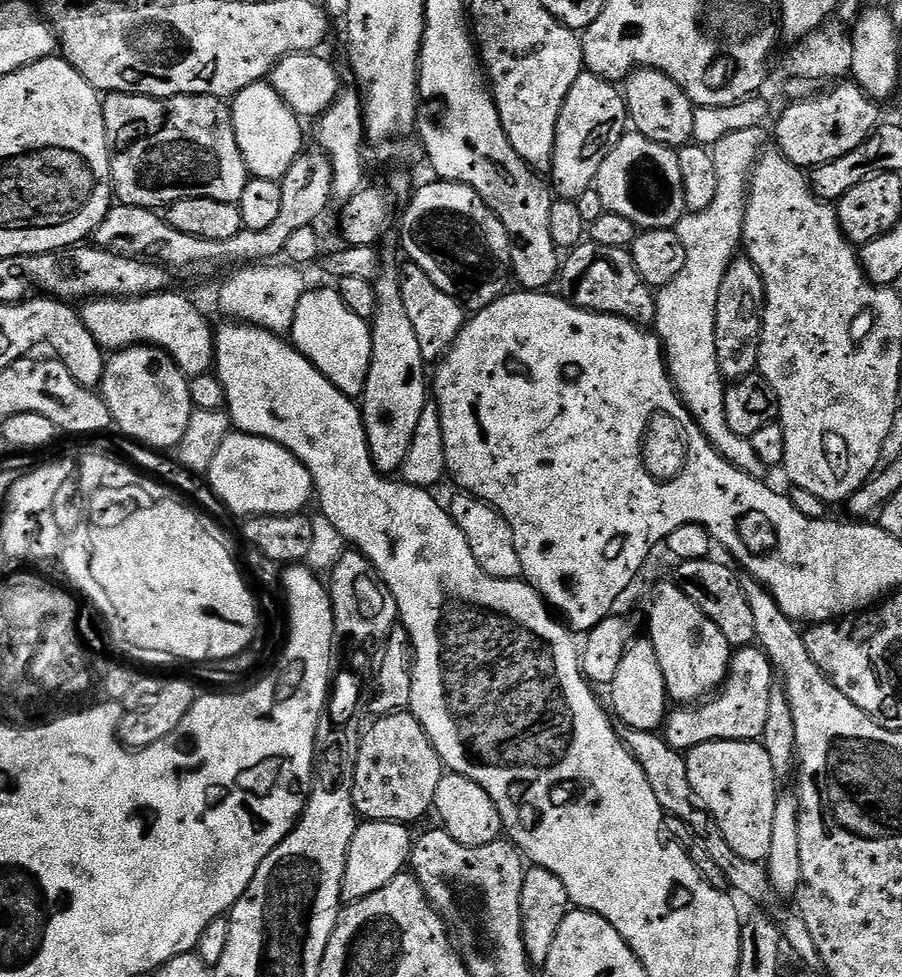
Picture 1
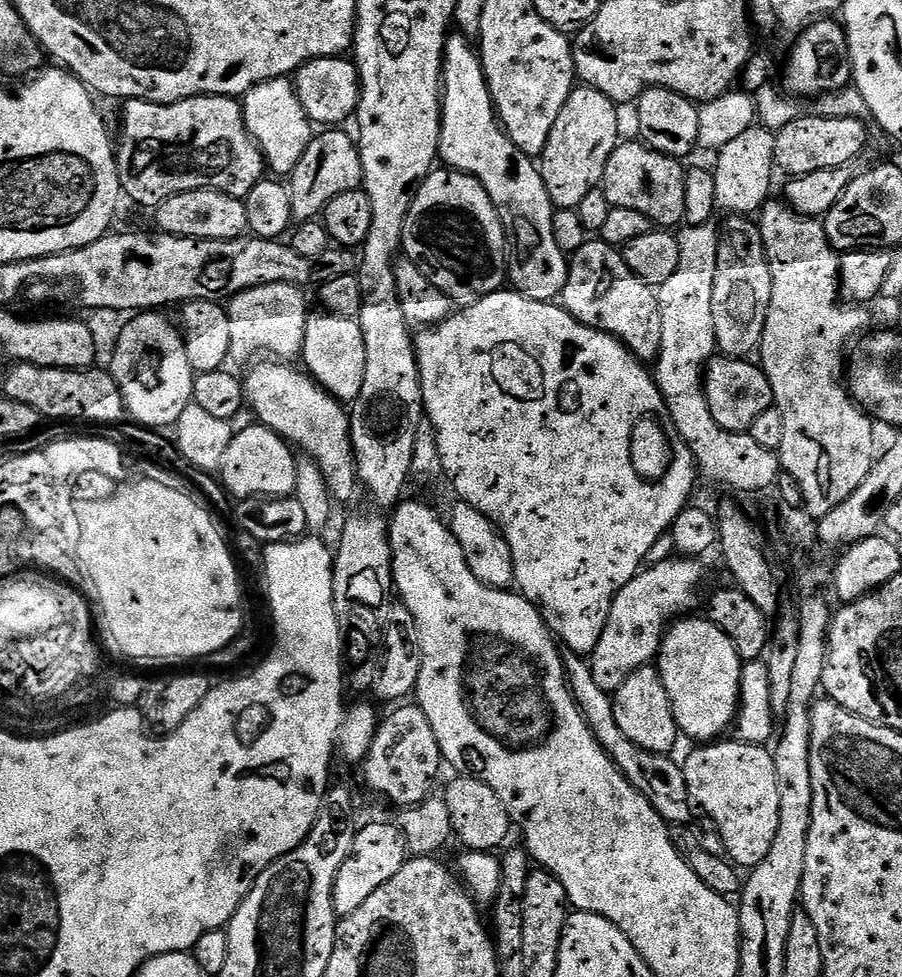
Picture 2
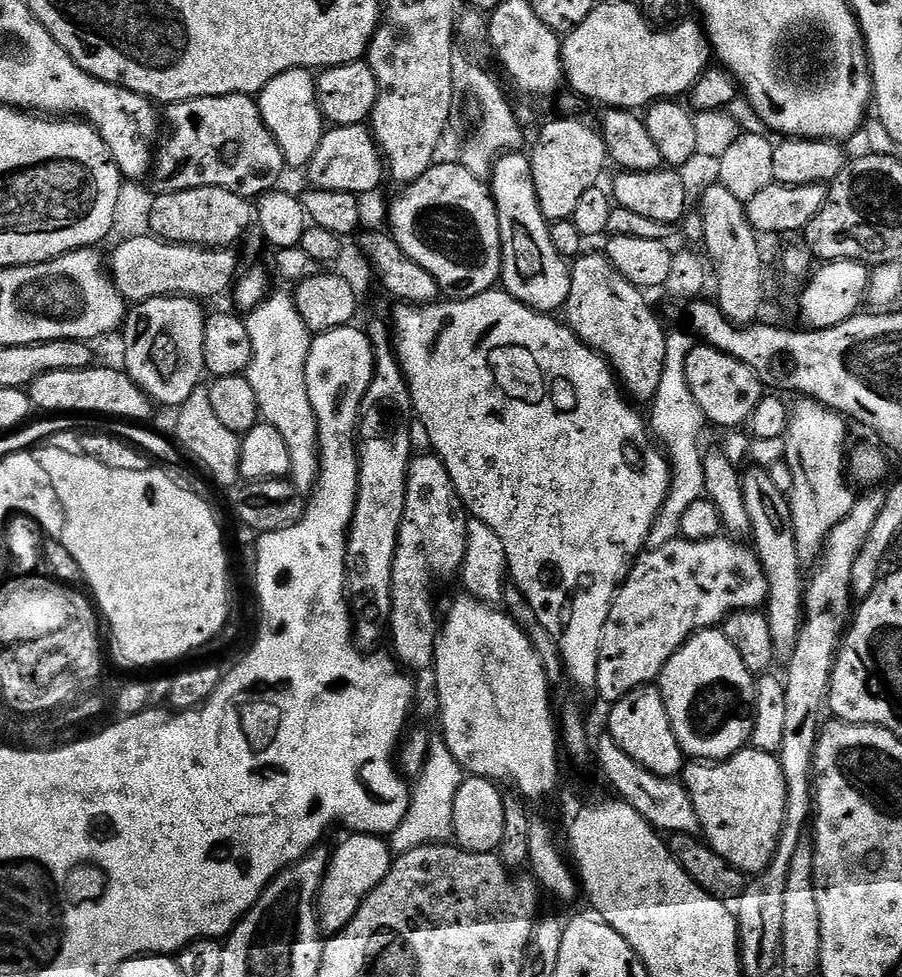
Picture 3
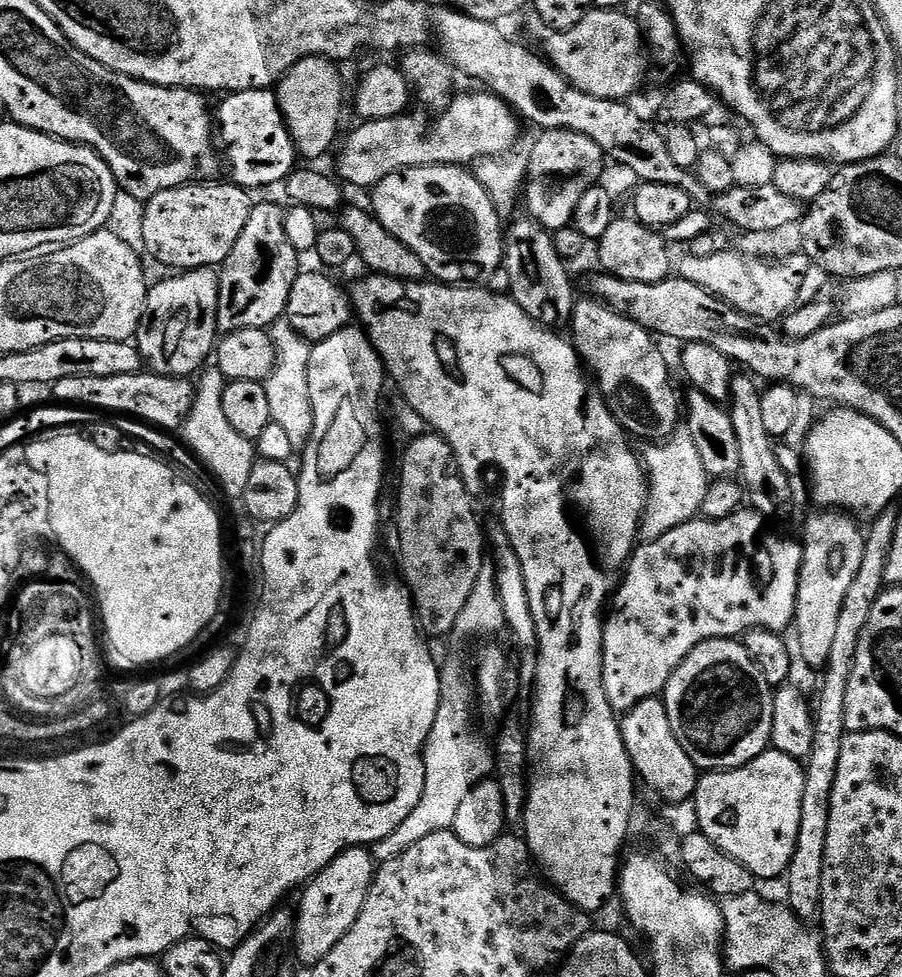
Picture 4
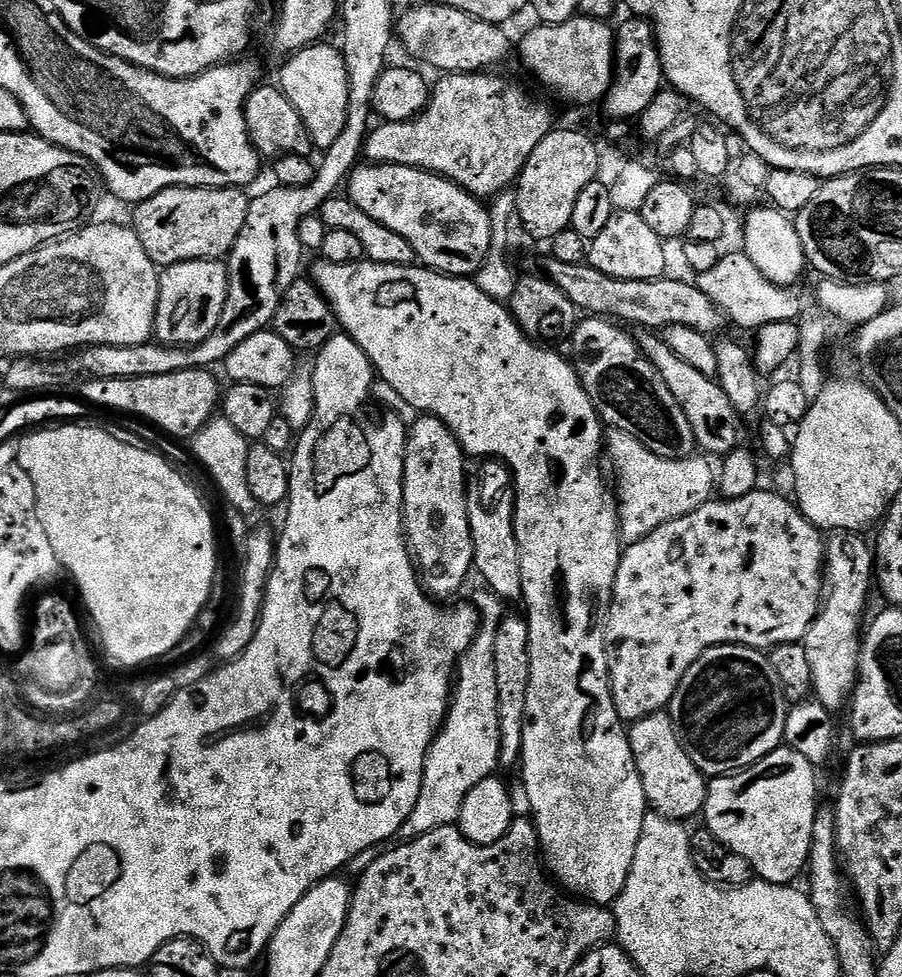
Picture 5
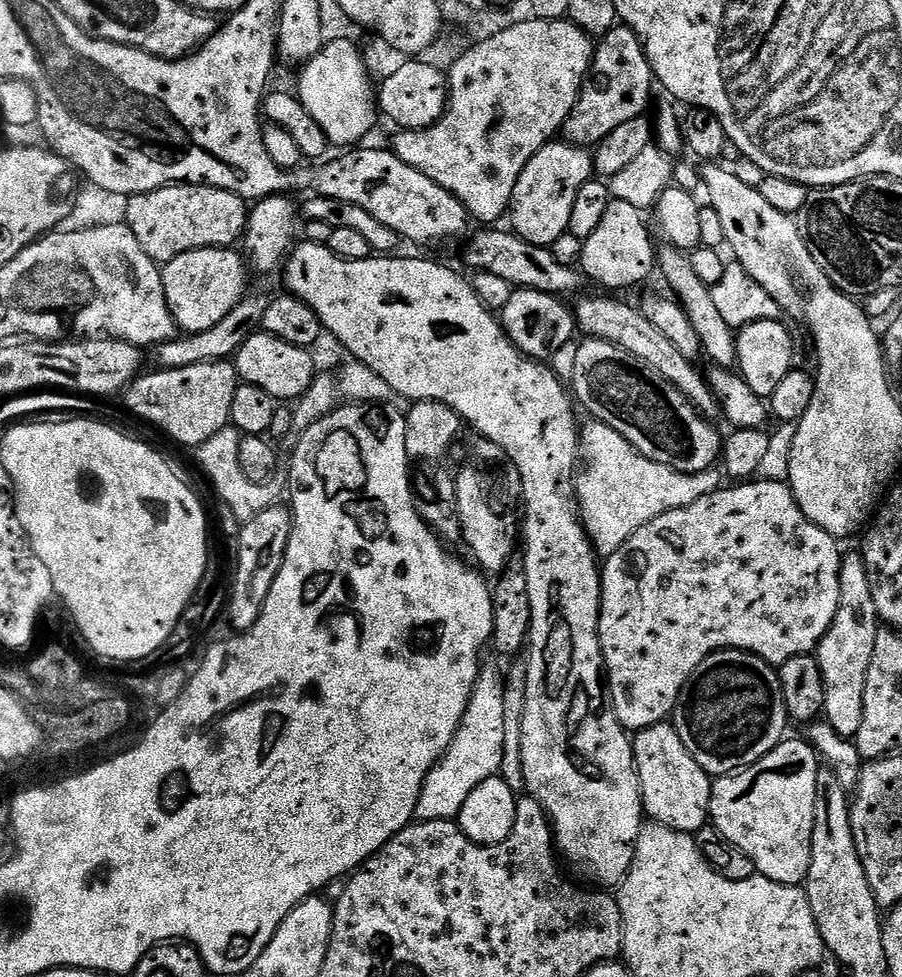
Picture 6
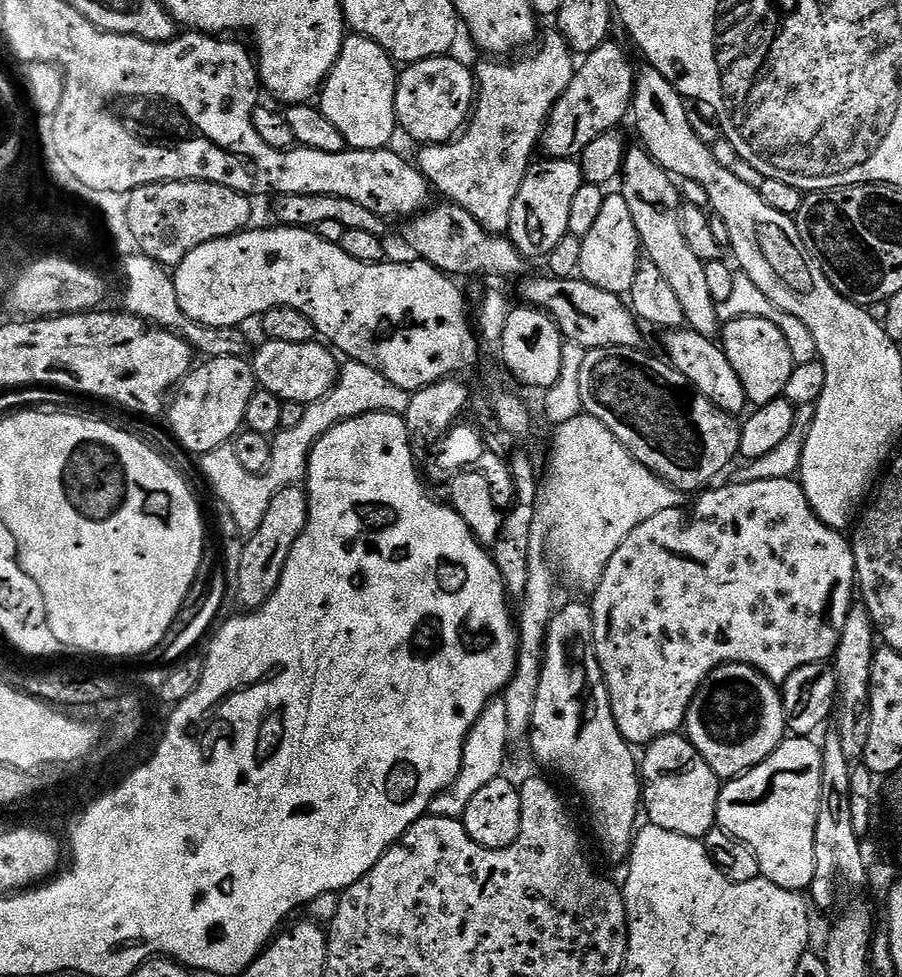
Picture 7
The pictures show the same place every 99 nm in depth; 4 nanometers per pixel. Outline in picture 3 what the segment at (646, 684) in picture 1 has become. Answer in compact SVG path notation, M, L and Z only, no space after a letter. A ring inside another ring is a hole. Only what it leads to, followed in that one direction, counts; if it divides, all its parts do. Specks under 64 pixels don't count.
M659 687L636 688L621 700L615 701L608 712L608 732L618 742L634 762L646 766L659 776L679 777L686 767L684 751L680 749L678 738L670 726L670 714L666 714L666 702Z

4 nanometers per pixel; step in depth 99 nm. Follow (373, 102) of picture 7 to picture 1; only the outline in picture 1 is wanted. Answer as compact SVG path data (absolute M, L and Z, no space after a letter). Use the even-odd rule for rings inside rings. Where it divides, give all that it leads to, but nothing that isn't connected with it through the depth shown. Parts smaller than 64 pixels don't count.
M268 82L246 86L237 96L231 97L230 107L234 134L238 138L238 150L242 150L242 158L246 162L249 173L258 179L283 180L286 170L290 170L290 166L306 148L304 128L300 125L303 124L301 117L293 114L290 106L286 106L286 102L282 102L278 90L274 90L271 83Z

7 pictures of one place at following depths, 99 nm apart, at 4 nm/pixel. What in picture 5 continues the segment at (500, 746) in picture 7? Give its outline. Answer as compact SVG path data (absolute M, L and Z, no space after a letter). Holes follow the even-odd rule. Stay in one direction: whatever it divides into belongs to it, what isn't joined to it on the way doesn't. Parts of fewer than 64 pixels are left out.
M487 590L474 599L480 615L480 629L460 656L454 673L454 687L448 714L426 754L422 790L410 818L400 827L401 841L413 840L435 828L455 825L460 818L466 794L500 768L500 727L498 726L498 681L494 674L494 634L506 614L505 601Z

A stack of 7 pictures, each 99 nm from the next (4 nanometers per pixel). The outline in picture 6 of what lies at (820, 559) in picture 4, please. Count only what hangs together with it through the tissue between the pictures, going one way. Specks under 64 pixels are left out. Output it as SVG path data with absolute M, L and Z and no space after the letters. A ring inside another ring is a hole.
M852 550L852 553L845 555L840 562L840 597L838 598L838 614L834 614L834 622L830 630L826 630L824 637L820 639L819 646L816 647L815 657L822 672L822 682L824 683L824 710L823 719L828 719L828 724L833 728L835 735L840 738L854 738L858 734L858 726L862 726L862 706L864 705L864 695L866 694L866 674L870 670L870 658L874 658L874 646L878 634L882 631L882 621L878 610L874 610L874 598L870 595L870 578L866 578L866 562L859 551Z

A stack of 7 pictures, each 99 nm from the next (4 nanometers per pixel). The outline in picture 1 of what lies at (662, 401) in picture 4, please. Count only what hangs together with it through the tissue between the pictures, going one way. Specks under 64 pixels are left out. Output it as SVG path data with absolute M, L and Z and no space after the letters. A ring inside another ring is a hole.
M582 242L563 257L558 284L559 287L564 287L562 289L563 295L572 305L576 308L585 308L587 312L621 316L641 326L651 325L656 319L656 297L653 289L649 288L647 282L638 274L638 270L632 261L631 251L628 248L615 248L614 246L602 246L593 242Z

